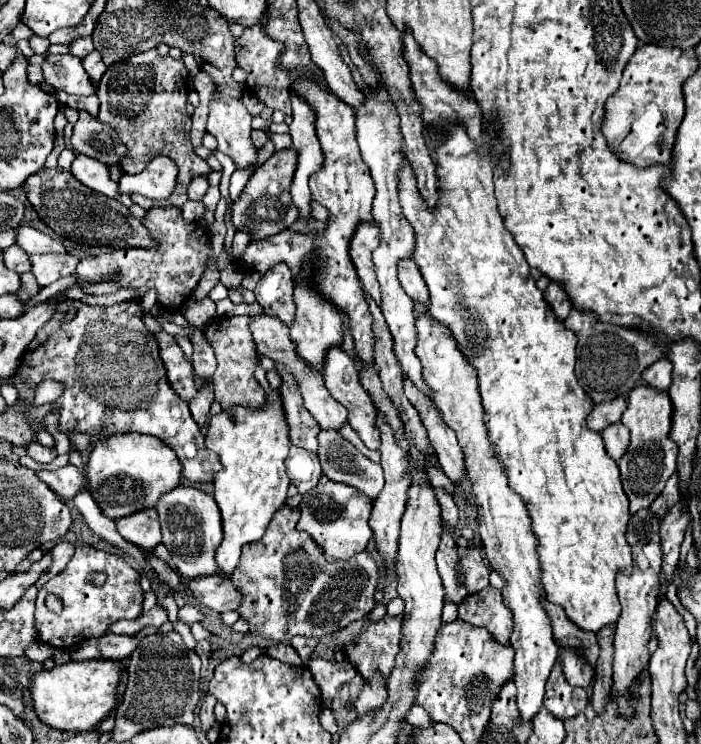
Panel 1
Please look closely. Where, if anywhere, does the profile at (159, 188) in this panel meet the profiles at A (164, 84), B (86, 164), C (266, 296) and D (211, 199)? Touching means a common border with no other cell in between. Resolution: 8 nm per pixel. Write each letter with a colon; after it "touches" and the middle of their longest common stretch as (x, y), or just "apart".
A: touches (145, 167)
B: touches (117, 189)
C: apart
D: apart

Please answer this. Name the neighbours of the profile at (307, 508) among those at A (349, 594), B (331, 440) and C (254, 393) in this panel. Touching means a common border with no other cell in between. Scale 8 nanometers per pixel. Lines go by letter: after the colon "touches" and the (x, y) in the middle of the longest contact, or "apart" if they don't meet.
A: touches (318, 545)
B: touches (348, 485)
C: apart

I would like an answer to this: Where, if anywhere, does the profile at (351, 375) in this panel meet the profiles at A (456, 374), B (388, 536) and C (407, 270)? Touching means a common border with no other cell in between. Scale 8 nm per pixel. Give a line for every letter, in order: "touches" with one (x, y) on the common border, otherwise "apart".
A: apart
B: touches (378, 429)
C: apart

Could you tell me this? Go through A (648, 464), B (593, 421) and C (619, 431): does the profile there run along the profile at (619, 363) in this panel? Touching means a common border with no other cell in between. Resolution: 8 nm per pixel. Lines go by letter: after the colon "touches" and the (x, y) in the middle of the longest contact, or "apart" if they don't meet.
A: touches (632, 389)
B: touches (609, 400)
C: apart

